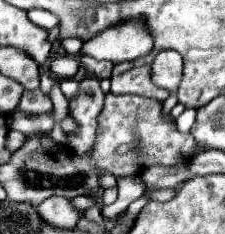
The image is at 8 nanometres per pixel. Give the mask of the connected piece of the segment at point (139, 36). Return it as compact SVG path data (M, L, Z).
M125 20L115 26L109 26L107 30L101 30L91 40L87 40L81 48L81 54L93 56L95 60L109 60L113 64L119 64L119 62L127 62L127 60L145 56L151 52L151 48L153 48L153 36L151 36L149 28L145 26L145 22L143 20Z

